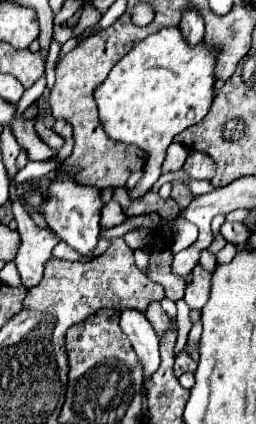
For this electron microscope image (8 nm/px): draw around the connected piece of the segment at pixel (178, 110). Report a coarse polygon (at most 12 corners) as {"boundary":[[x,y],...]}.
{"boundary":[[179,28],[131,48],[95,88],[111,140],[165,150],[213,100],[215,50]]}

